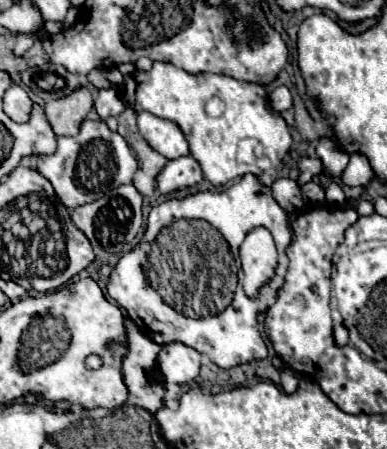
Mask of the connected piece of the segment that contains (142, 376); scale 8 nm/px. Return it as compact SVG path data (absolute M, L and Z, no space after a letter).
M125 318L124 325L127 333L127 354L122 362L122 374L124 382L129 388L131 405L143 406L144 410L150 411L154 415L163 406L161 400L163 400L163 392L165 392L163 378L157 370L157 356L161 352L161 346L155 344L153 340L149 340L133 320Z

